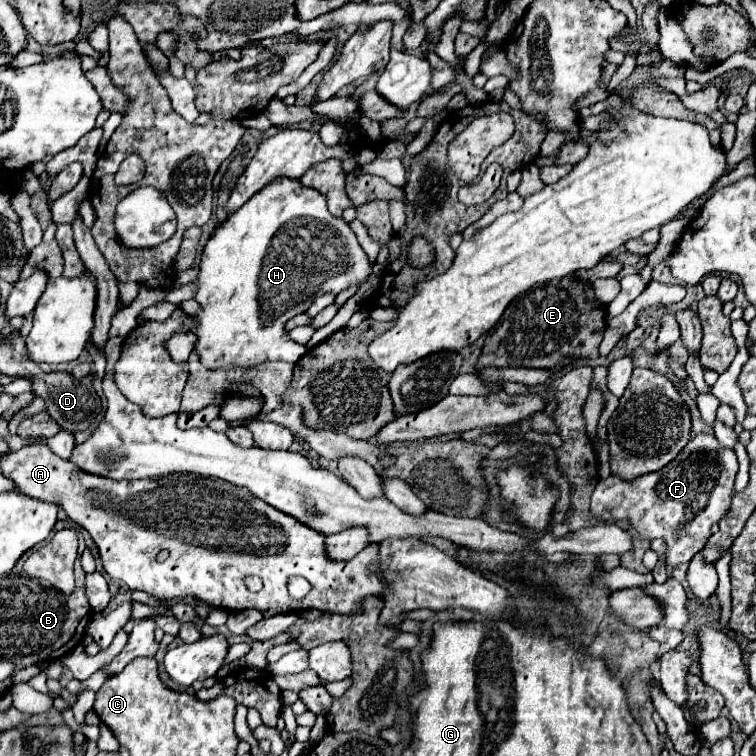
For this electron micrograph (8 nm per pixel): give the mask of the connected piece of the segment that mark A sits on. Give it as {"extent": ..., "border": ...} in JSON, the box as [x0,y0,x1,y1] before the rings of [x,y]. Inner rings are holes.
{"extent":[1,441,383,617],"border":[[[35,441],[21,447],[15,453],[1,455],[3,471],[15,479],[19,491],[27,497],[59,505],[67,517],[89,531],[91,539],[99,549],[103,569],[109,577],[123,581],[131,591],[139,589],[155,599],[177,599],[195,597],[209,607],[227,611],[257,609],[263,617],[277,613],[295,613],[301,609],[315,607],[331,613],[353,613],[359,609],[363,597],[383,595],[379,579],[375,579],[375,551],[379,545],[367,545],[349,561],[331,561],[323,553],[325,537],[315,535],[311,527],[295,523],[289,515],[267,507],[261,499],[255,499],[245,487],[223,483],[221,479],[203,479],[203,475],[163,475],[159,479],[141,481],[113,481],[97,475],[79,471],[71,461],[57,457],[45,441]],[[167,549],[169,557],[163,563],[155,561],[155,555]],[[257,575],[263,581],[259,593],[251,593],[245,587],[245,577]],[[291,577],[302,577],[311,583],[311,591],[301,601],[291,599],[288,581]]]}

